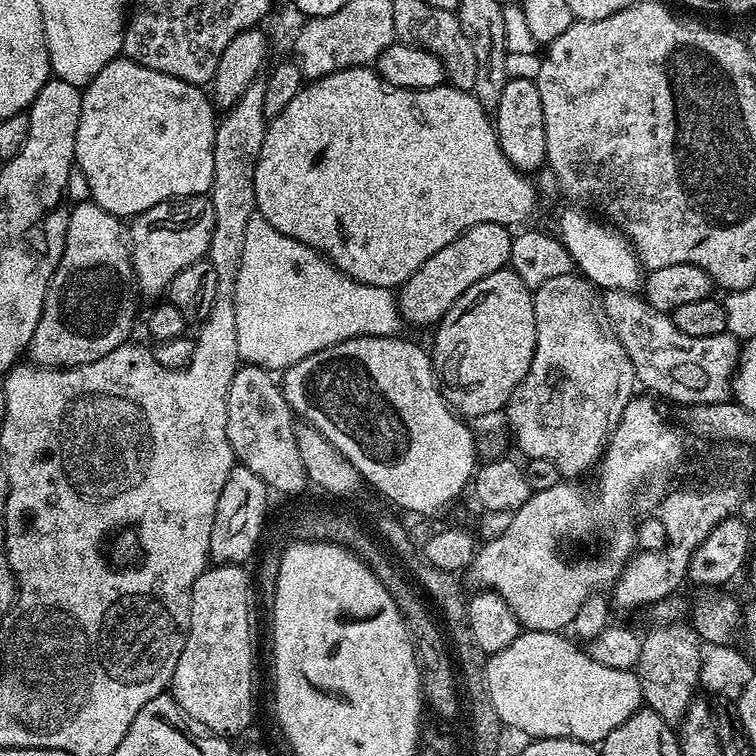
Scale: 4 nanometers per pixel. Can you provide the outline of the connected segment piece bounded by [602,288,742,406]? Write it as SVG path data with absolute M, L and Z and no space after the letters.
M603 289L602 299L606 318L612 320L612 329L618 334L618 342L630 354L630 362L636 371L637 381L649 388L649 393L657 397L665 396L668 400L677 400L677 405L685 404L713 404L714 402L725 402L731 393L732 378L736 374L741 345L737 337L723 332L710 338L690 338L690 334L682 334L678 326L674 326L671 315L654 310L648 305L643 295L626 290Z

